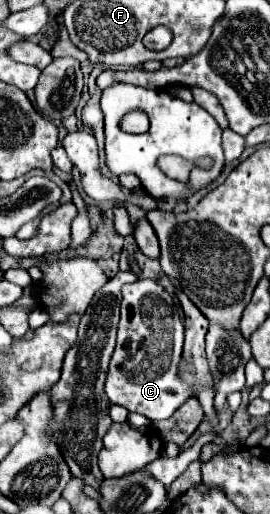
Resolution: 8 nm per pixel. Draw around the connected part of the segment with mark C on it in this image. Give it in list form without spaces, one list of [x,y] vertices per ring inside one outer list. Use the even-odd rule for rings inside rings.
[[[137,280],[123,286],[117,346],[105,378],[105,392],[111,404],[139,412],[151,422],[169,418],[189,398],[185,382],[177,376],[183,352],[183,318],[173,300],[155,280]]]

